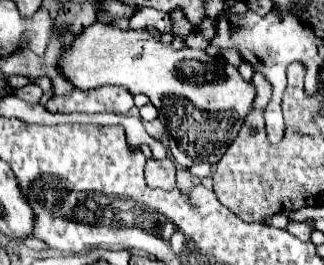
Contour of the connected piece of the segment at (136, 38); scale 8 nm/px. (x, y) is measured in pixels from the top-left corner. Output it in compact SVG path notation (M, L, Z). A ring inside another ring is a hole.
M99 21L85 27L81 33L75 35L71 45L63 47L63 53L57 57L55 67L79 91L91 91L103 85L123 85L133 95L147 95L149 101L157 107L159 121L165 125L167 137L173 143L171 153L183 167L191 167L199 161L217 163L237 137L255 97L253 85L249 81L243 81L239 71L227 61L223 61L221 69L221 59L209 57L205 51L195 51L189 47L175 51L173 47L161 45L161 41L153 39L149 33L119 29L115 25L105 25Z

